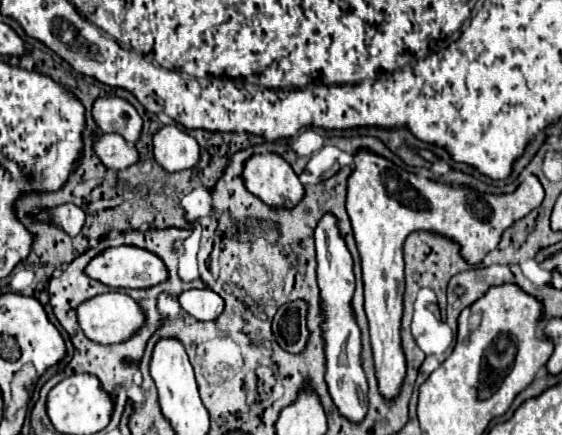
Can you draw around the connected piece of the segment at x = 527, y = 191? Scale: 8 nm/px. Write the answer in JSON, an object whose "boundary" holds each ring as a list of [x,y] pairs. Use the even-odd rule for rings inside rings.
{"boundary":[[[366,148],[354,154],[354,170],[348,176],[346,210],[352,220],[364,276],[364,310],[370,322],[376,378],[382,396],[392,398],[400,390],[406,372],[406,360],[400,346],[400,318],[404,294],[404,260],[402,244],[414,230],[432,230],[460,244],[460,254],[478,264],[490,252],[506,228],[524,218],[544,200],[540,180],[530,174],[510,194],[482,194],[470,186],[448,184],[416,176],[398,168],[394,162]]]}

